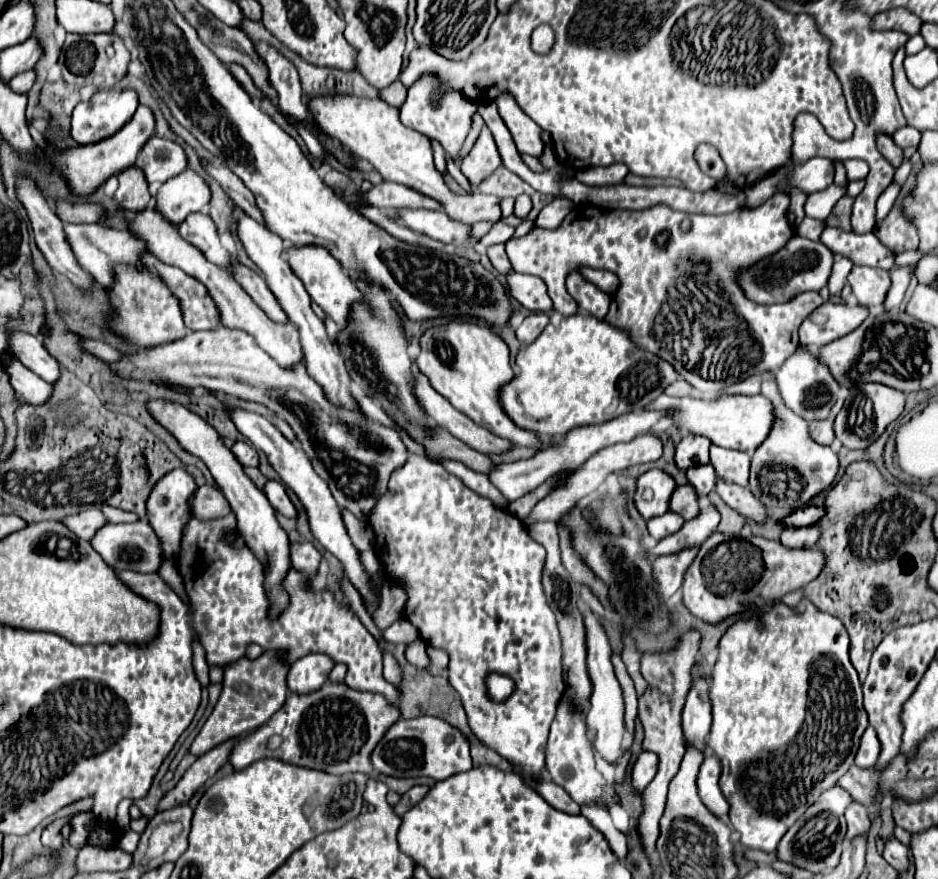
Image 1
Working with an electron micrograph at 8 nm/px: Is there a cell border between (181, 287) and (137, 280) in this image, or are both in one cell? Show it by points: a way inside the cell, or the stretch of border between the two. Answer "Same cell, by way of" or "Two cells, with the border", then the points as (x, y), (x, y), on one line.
Two cells, with the border (158, 272), (159, 276), (165, 281), (165, 284), (172, 290), (176, 299), (178, 299), (180, 311), (188, 331)

